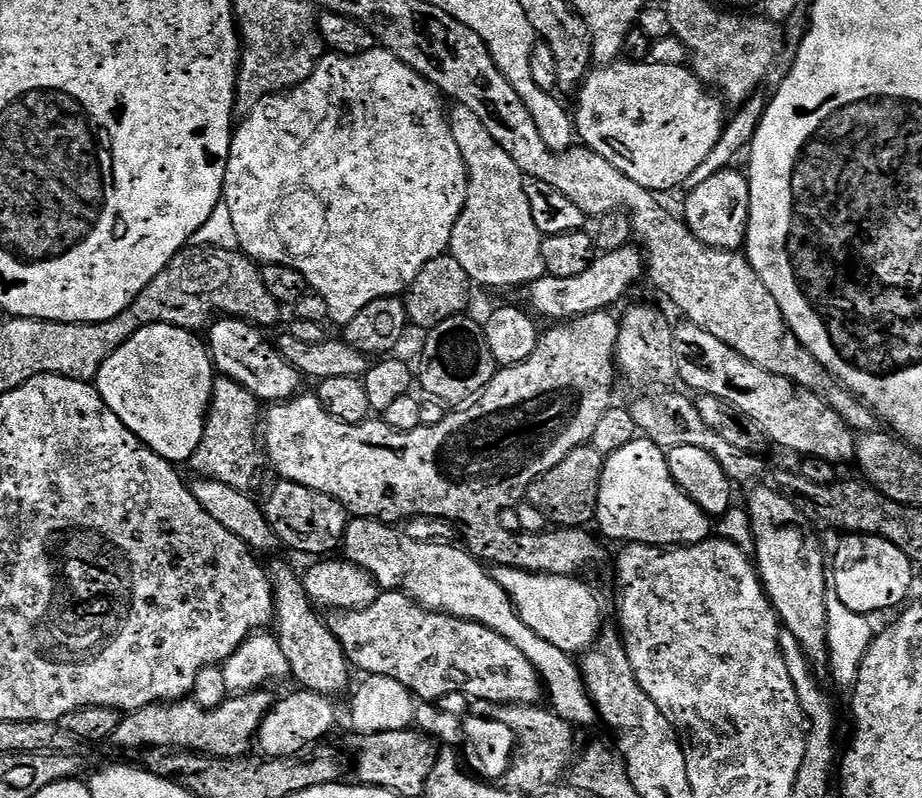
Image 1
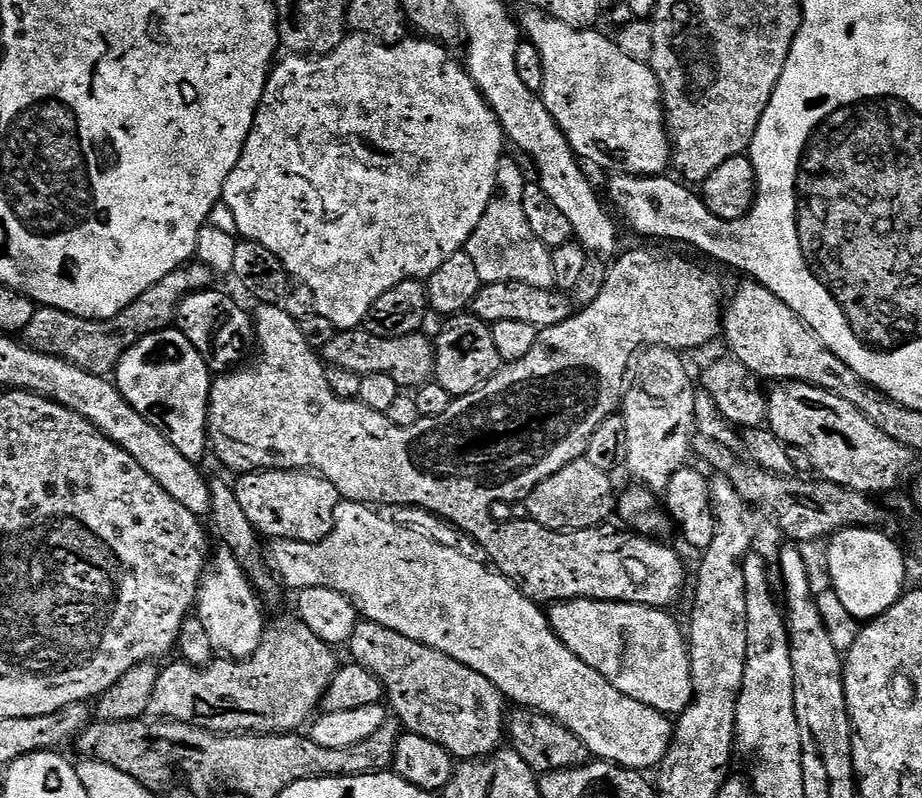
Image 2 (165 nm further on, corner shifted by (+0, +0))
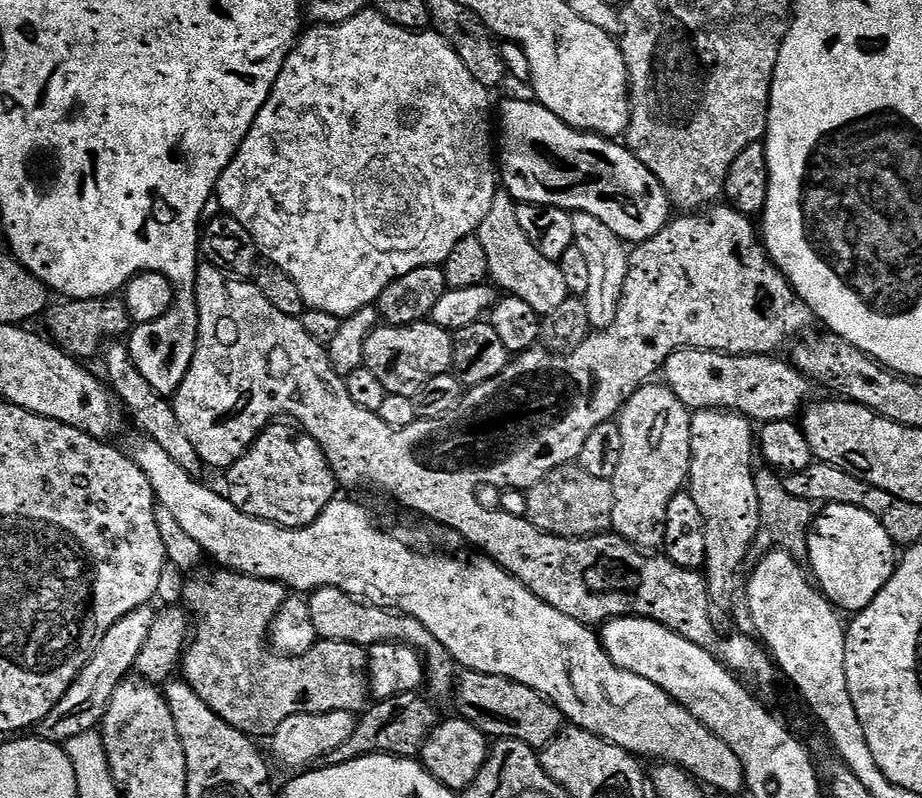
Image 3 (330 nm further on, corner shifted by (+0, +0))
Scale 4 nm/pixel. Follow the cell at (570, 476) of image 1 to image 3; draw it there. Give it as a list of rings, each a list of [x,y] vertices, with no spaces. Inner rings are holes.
[[[571,463],[552,471],[534,487],[527,491],[528,514],[527,519],[536,528],[543,532],[553,532],[556,536],[571,536],[583,538],[585,536],[599,536],[612,528],[614,518],[614,488],[612,481],[593,478],[587,474],[580,465]]]

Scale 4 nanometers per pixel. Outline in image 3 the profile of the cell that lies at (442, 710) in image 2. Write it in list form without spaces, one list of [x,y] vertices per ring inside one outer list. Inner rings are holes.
[[[319,588],[307,597],[307,601],[310,606],[310,618],[314,618],[316,634],[320,640],[361,644],[367,649],[374,644],[409,644],[411,648],[422,650],[426,665],[427,695],[437,701],[453,695],[458,683],[458,665],[446,650],[446,646],[442,646],[442,642],[438,642],[438,638],[434,638],[434,634],[430,634],[430,630],[426,630],[426,626],[418,622],[418,618],[361,602],[355,596],[347,596],[340,588]]]

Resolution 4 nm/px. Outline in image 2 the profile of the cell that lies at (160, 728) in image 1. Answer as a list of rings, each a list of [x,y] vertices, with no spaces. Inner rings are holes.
[[[299,619],[280,620],[276,624],[276,628],[272,626],[265,627],[264,637],[258,646],[258,650],[254,655],[247,656],[244,660],[234,660],[231,658],[216,658],[204,667],[196,667],[185,662],[177,662],[178,664],[163,665],[160,668],[160,677],[158,682],[154,682],[154,694],[150,694],[150,704],[148,706],[147,715],[152,718],[161,720],[177,720],[183,724],[193,724],[199,728],[206,729],[207,732],[217,734],[279,734],[282,732],[296,732],[297,730],[309,723],[313,719],[314,713],[321,707],[326,690],[330,686],[330,682],[338,671],[338,663],[336,664],[337,649],[333,645],[322,642],[305,624],[300,623]]]

